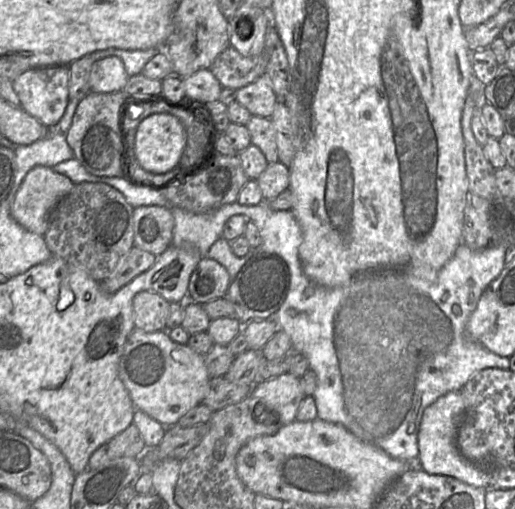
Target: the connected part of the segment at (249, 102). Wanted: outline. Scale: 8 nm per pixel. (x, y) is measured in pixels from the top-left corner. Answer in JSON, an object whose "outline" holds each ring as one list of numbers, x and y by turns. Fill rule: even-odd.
{"outline":[[261,76,252,83,235,92,236,101,246,107,252,115,271,117,278,97,266,76]]}

